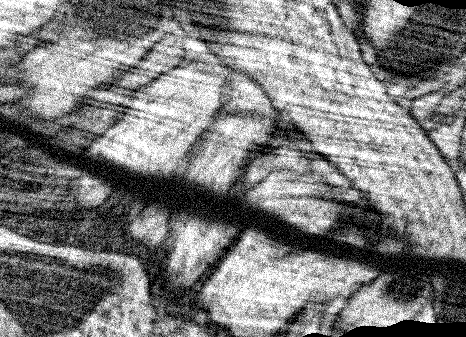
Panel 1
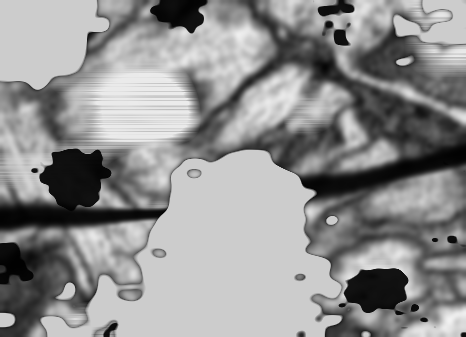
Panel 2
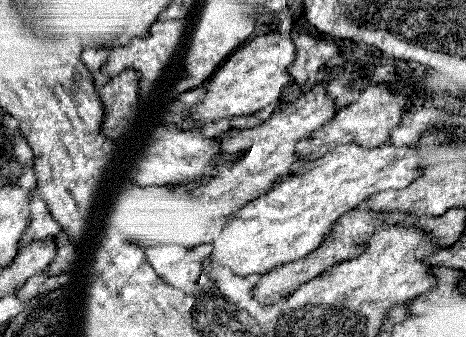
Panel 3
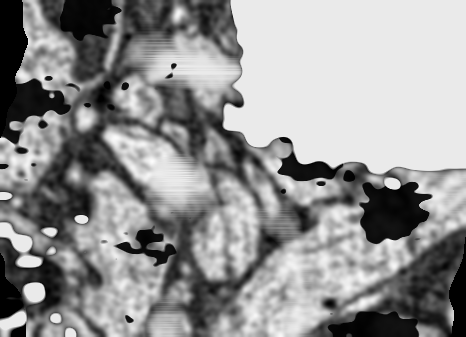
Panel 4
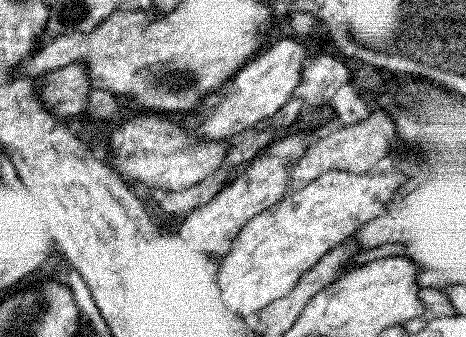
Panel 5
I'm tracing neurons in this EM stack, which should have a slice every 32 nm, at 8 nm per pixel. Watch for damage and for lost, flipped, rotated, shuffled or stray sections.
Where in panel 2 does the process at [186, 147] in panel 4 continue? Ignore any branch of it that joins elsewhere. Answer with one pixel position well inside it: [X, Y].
[291, 129]

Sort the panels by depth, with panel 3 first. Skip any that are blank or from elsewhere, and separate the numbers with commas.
3, 1, 2, 5, 4

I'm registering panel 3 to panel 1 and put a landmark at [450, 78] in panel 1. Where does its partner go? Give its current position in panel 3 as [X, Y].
[32, 291]

